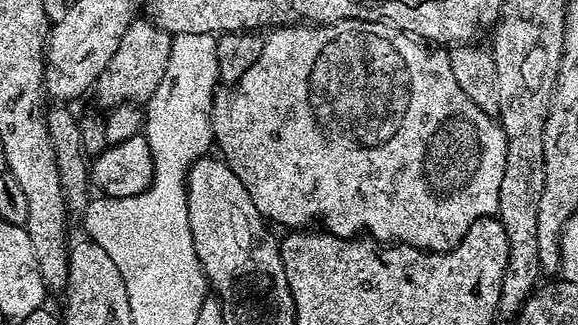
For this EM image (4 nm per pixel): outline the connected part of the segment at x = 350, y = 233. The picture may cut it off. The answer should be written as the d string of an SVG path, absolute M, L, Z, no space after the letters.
M353 18L352 20L340 20L332 24L324 24L323 26L299 24L271 29L265 35L263 52L255 64L252 65L252 68L249 68L248 72L244 76L241 76L239 82L234 86L219 89L215 93L214 107L210 109L210 129L214 131L213 145L216 147L217 153L229 164L232 172L236 172L236 176L240 176L240 184L244 184L244 188L248 188L248 196L252 196L252 204L256 204L256 208L261 212L263 219L270 224L279 222L282 226L290 226L286 228L310 228L317 224L325 233L335 234L341 238L357 238L366 235L373 238L374 241L383 244L415 246L417 250L445 254L446 251L455 250L458 247L460 240L464 240L468 228L472 228L472 224L476 224L476 220L497 215L498 212L498 205L500 204L500 180L504 180L504 164L506 163L506 134L502 130L501 125L491 115L482 111L472 99L469 99L467 93L457 84L455 73L452 72L450 55L445 49L431 48L425 41L411 36L407 31L385 20L381 22L361 22Z

